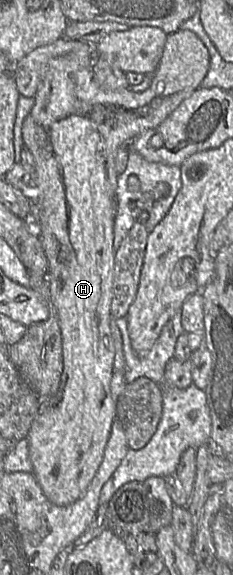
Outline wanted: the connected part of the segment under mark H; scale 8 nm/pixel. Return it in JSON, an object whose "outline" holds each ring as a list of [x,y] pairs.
{"outline":[[[179,29],[168,34],[160,63],[153,74],[150,87],[144,92],[133,92],[131,89],[106,90],[99,86],[92,71],[94,56],[68,54],[49,62],[44,77],[35,94],[34,105],[22,124],[22,138],[26,147],[34,157],[35,171],[33,185],[35,185],[35,200],[37,205],[37,222],[40,224],[40,239],[49,262],[47,274],[48,287],[56,310],[57,321],[62,335],[63,372],[60,388],[54,396],[39,396],[38,412],[32,426],[28,431],[30,443],[30,459],[34,472],[42,491],[48,500],[57,506],[68,506],[79,500],[87,491],[90,483],[96,475],[104,457],[104,451],[110,437],[112,424],[117,418],[117,399],[111,393],[111,380],[115,371],[115,342],[111,328],[113,320],[111,315],[111,302],[113,297],[114,278],[114,222],[115,222],[115,192],[117,188],[117,177],[115,157],[118,149],[126,146],[130,141],[147,130],[160,125],[187,97],[200,87],[206,76],[210,58],[209,52],[197,35],[189,30]]]}

